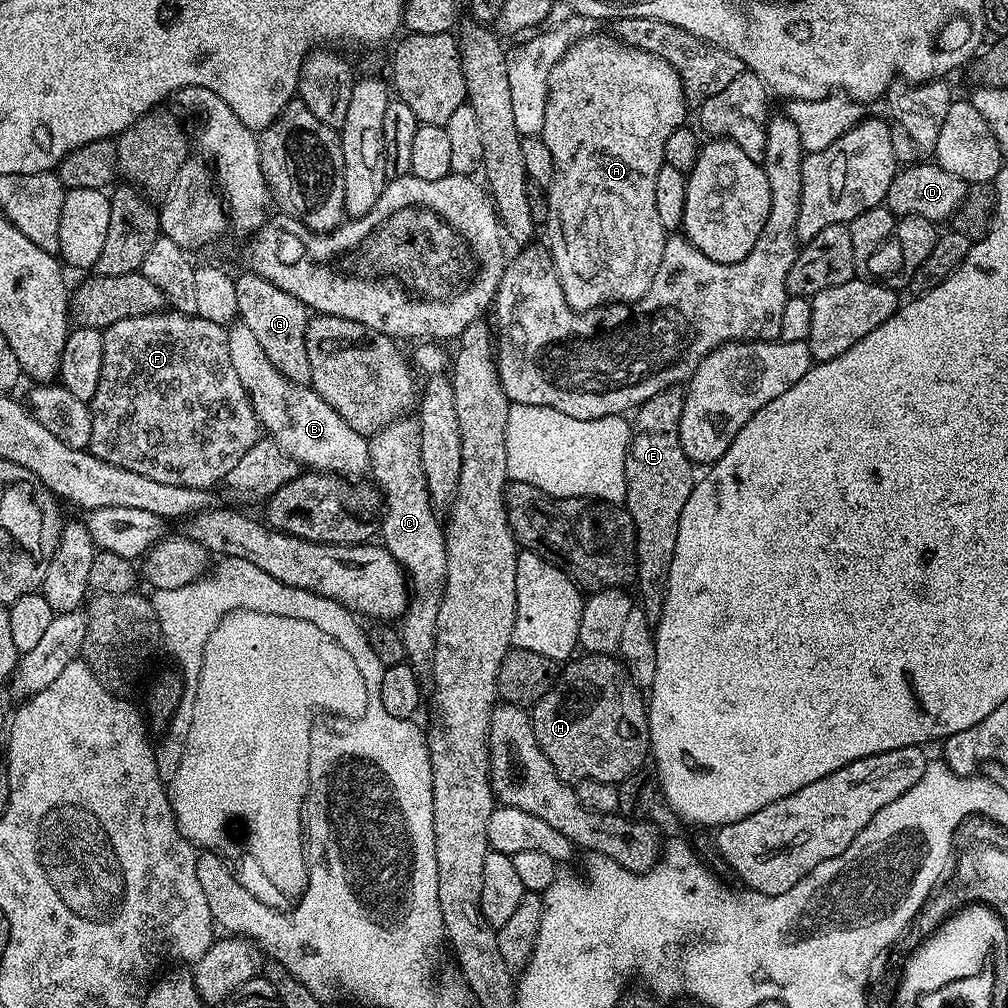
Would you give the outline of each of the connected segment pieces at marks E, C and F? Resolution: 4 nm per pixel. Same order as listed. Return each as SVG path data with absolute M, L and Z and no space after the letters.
M677 387L659 392L641 404L631 423L632 440L627 450L624 505L636 530L636 587L640 590L640 606L653 626L660 621L665 602L682 507L696 481L694 466L681 448L680 420L683 405L683 391Z
M401 418L392 423L389 428L384 428L377 432L375 436L368 440L368 459L370 461L370 476L376 479L376 484L380 487L380 492L384 495L384 521L379 521L378 532L382 539L383 547L388 549L399 563L400 567L404 569L404 574L407 583L410 585L410 599L408 601L408 609L404 611L403 616L399 617L398 629L402 638L402 646L405 647L405 654L407 663L411 664L417 670L427 669L432 662L432 651L436 645L436 619L438 618L438 610L440 609L440 602L444 599L444 583L448 577L448 559L446 558L446 542L444 541L444 529L442 520L436 517L437 509L432 503L430 494L428 493L428 486L426 484L426 470L422 468L422 430L420 429L419 419L416 418Z
M161 310L152 312L149 316L122 318L122 322L114 322L109 328L103 329L103 333L102 374L98 377L98 390L94 390L94 398L90 405L92 417L90 418L90 442L88 443L87 451L91 452L93 456L98 457L102 462L110 462L110 466L118 466L122 470L132 470L134 474L142 474L145 478L154 478L154 482L166 482L169 486L190 486L191 488L203 488L205 490L215 489L215 484L217 483L217 485L219 485L226 478L226 474L230 474L230 470L234 470L234 466L238 466L238 462L242 462L242 458L246 455L246 450L250 450L250 446L254 446L262 438L260 421L257 420L256 412L252 408L252 400L249 398L248 392L242 386L242 378L238 378L238 373L234 370L234 362L230 362L227 327L218 322L210 322L206 318L195 314L185 314L175 310Z

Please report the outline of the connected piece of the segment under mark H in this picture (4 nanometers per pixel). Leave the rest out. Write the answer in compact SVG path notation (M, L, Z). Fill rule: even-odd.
M584 654L581 657L581 660L565 663L552 688L531 706L534 738L538 738L538 746L542 754L550 758L558 778L567 784L575 786L583 780L597 780L619 785L628 776L641 771L645 767L644 759L647 761L650 756L646 696L615 655Z

